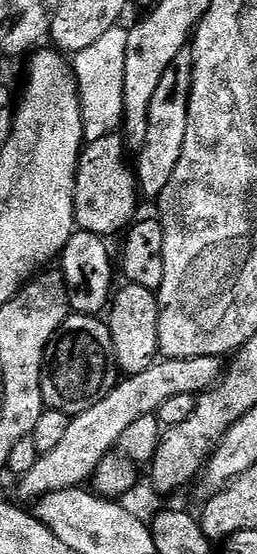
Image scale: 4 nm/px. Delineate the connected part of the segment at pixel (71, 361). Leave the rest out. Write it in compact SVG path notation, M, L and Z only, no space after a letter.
M72 313L61 324L61 328L57 328L51 342L45 347L43 371L41 372L41 396L44 407L72 416L80 414L93 408L93 404L97 404L105 396L109 396L109 392L113 392L113 388L120 381L121 371L115 363L113 340L106 321L99 316Z

